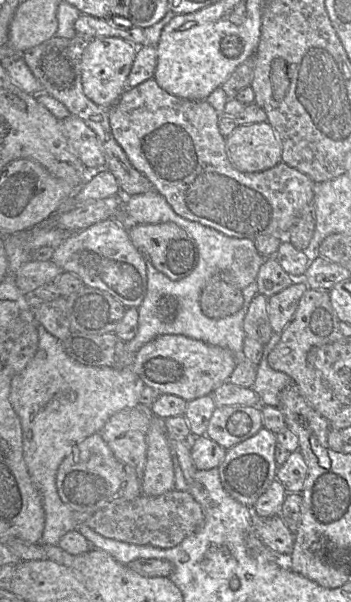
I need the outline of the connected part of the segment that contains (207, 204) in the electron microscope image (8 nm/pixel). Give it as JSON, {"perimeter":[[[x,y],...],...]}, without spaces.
{"perimeter":[[[154,78],[128,87],[109,108],[116,142],[179,216],[229,237],[286,236],[292,224],[313,210],[316,184],[284,162],[253,173],[235,169],[226,154],[226,138],[218,128],[220,117],[206,100],[171,95]]]}

